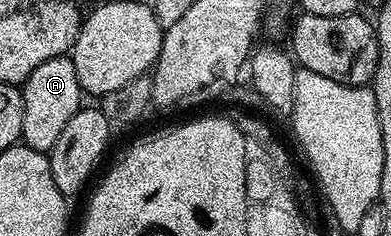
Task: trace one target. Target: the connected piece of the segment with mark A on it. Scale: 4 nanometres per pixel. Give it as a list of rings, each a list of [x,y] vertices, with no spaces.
[[[68,55],[50,57],[50,61],[38,65],[38,69],[34,69],[34,73],[24,80],[22,94],[24,108],[20,138],[23,146],[51,153],[54,145],[58,145],[58,137],[62,137],[62,129],[66,129],[70,117],[74,117],[74,113],[78,113],[82,106],[82,92],[74,61]]]

